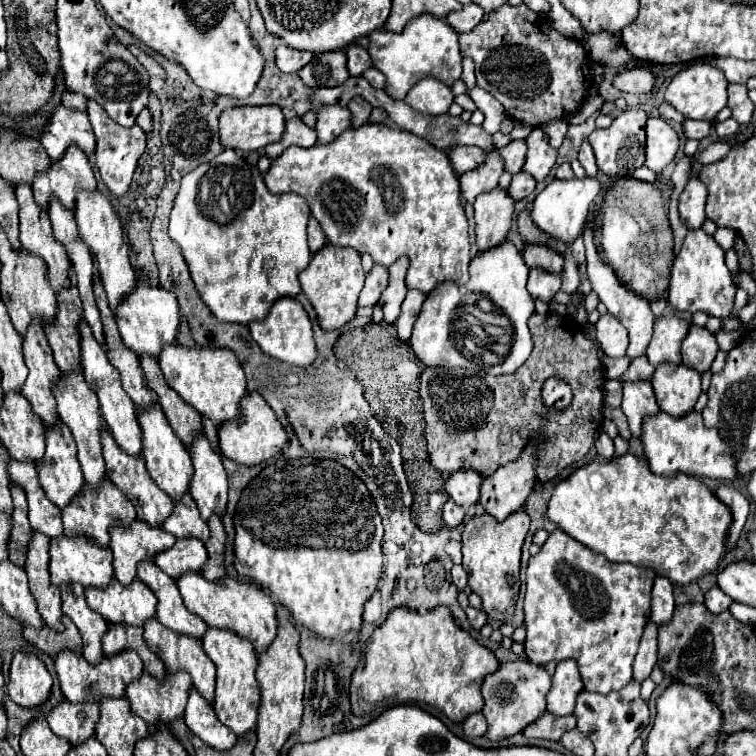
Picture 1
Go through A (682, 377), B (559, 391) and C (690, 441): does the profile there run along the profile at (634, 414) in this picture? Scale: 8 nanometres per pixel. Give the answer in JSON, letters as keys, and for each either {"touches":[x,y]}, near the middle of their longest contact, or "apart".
{"A":{"touches":[655,396]},"B":"apart","C":{"touches":[643,421]}}

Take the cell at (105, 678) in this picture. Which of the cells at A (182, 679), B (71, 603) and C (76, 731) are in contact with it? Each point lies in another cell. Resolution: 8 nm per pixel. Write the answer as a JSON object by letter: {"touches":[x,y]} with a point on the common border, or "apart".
{"A":{"touches":[132,681]},"B":{"touches":[91,661]},"C":{"touches":[81,702]}}

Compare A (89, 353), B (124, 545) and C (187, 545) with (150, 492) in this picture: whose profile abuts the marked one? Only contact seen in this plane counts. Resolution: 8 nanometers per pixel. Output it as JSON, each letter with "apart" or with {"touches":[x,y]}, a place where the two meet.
{"A":{"touches":[118,443]},"B":{"touches":[147,522]},"C":"apart"}

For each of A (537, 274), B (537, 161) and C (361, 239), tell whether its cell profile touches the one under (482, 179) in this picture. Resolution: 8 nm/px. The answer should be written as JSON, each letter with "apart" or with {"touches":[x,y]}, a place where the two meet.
{"A":"apart","B":"apart","C":{"touches":[459,190]}}

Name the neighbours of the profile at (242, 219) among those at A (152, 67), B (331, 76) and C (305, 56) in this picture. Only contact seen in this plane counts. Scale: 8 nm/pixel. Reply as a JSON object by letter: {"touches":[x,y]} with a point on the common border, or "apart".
{"A":"apart","B":"apart","C":"apart"}

